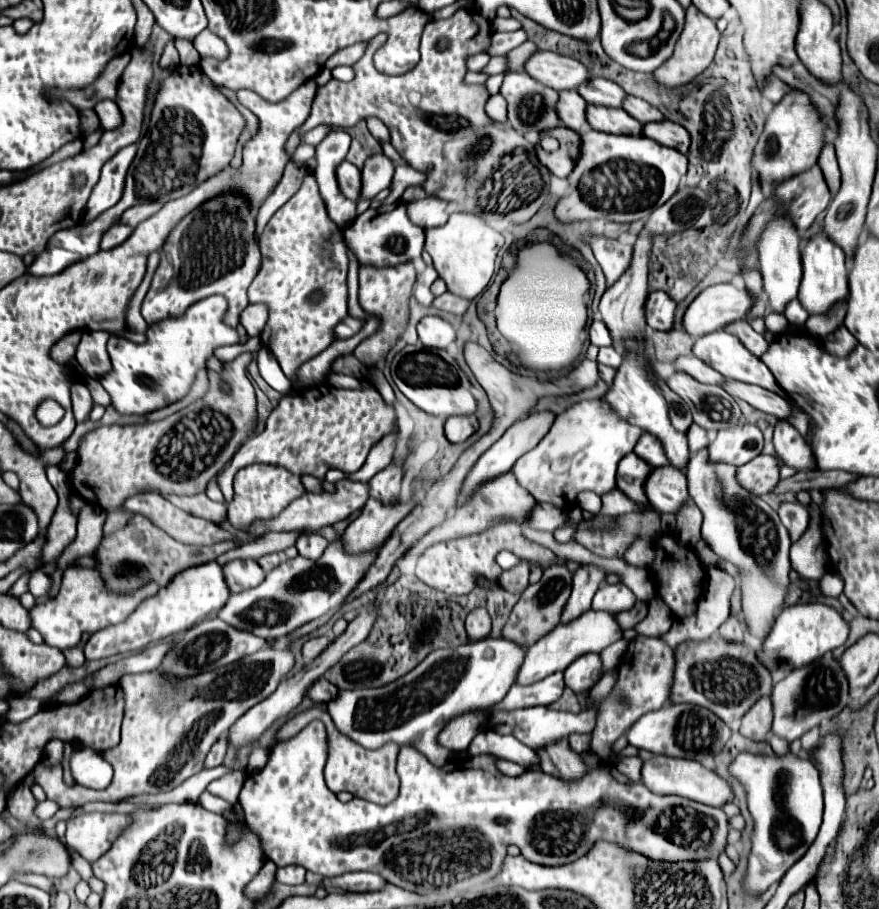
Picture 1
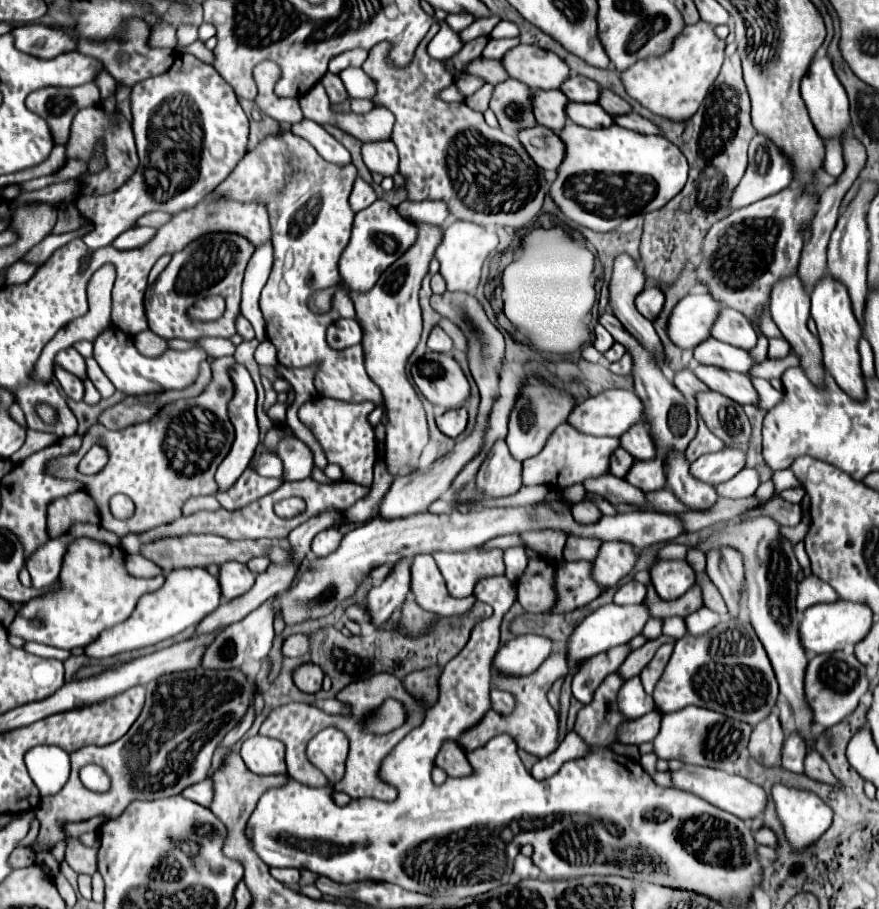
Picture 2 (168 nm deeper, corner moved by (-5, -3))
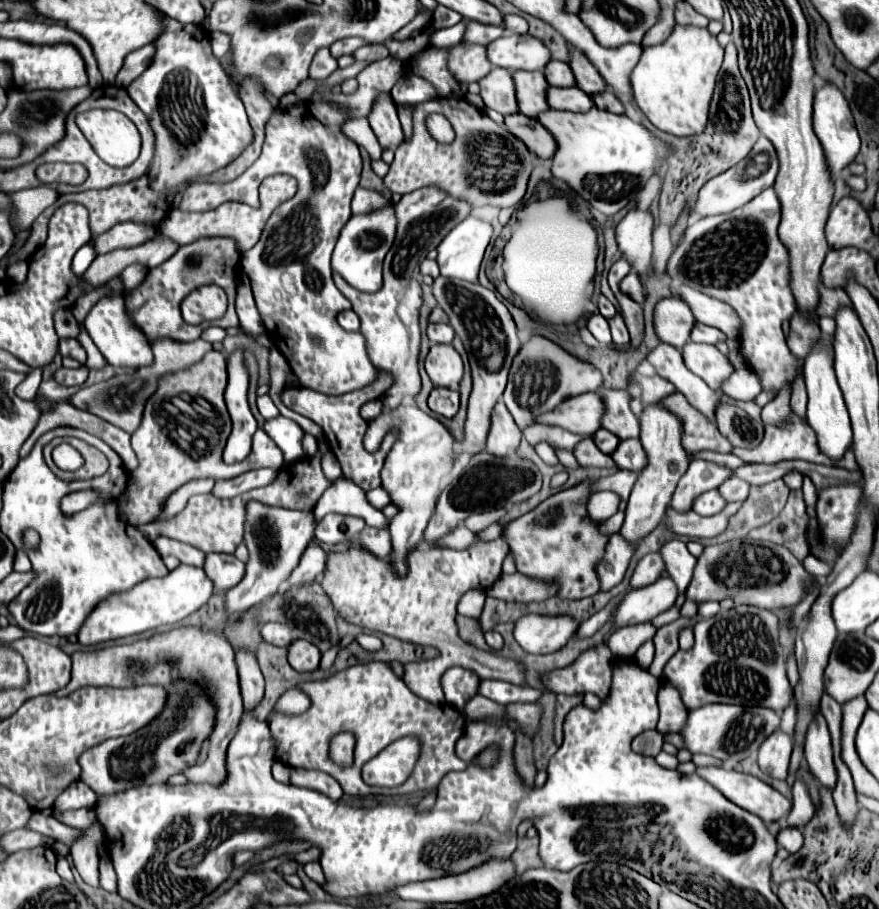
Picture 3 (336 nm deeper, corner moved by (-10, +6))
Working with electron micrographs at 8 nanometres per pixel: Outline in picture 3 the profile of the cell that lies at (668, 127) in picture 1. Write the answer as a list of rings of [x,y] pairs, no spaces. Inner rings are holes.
[[[605,90],[605,92],[599,92],[599,94],[591,96],[591,102],[599,110],[607,110],[607,112],[613,112],[613,114],[623,114],[625,112],[625,106],[615,98],[615,94],[611,90]]]

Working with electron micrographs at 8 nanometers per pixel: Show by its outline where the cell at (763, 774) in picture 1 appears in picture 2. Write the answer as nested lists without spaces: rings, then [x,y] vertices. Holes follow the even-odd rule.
[[[774,783],[772,801],[776,807],[776,815],[784,827],[784,835],[792,849],[806,849],[806,845],[812,845],[814,841],[818,841],[818,837],[822,837],[822,833],[826,833],[826,829],[830,829],[832,825],[830,805],[826,805],[826,801],[822,801],[822,797],[818,797],[814,791],[788,787],[784,783]]]

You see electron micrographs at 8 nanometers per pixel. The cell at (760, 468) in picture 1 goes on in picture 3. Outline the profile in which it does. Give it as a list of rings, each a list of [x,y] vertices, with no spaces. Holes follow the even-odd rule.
[[[729,478],[719,486],[719,494],[725,502],[743,502],[749,494],[749,484],[739,478]]]

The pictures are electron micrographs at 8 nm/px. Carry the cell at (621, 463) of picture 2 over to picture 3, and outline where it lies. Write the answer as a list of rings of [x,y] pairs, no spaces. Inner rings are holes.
[[[599,430],[599,432],[595,432],[593,434],[593,442],[595,442],[595,446],[601,450],[601,452],[605,452],[605,454],[613,454],[613,450],[617,448],[617,444],[619,444],[619,438],[615,436],[615,434],[611,434],[609,430]]]

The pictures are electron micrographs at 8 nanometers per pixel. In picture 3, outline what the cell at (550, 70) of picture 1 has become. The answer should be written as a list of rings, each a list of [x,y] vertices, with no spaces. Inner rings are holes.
[[[507,34],[487,46],[487,60],[507,70],[541,70],[551,60],[547,48],[533,36]]]

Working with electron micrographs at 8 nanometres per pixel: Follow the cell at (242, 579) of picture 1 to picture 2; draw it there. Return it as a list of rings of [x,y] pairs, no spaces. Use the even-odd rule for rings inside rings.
[[[224,563],[220,567],[220,587],[222,587],[222,597],[226,601],[246,593],[252,589],[256,575],[244,565],[244,563]]]

